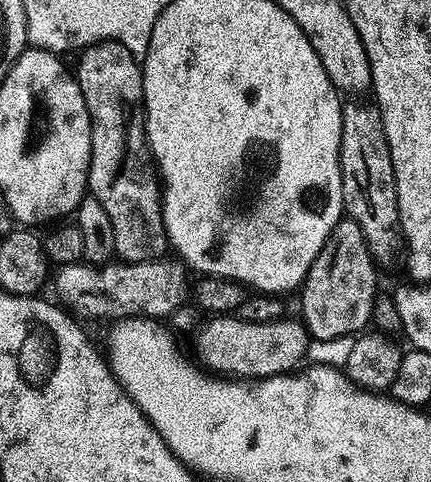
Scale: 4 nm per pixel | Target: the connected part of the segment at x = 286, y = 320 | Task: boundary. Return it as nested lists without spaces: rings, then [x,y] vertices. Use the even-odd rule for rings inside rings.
[[[238,317],[209,319],[200,329],[195,347],[199,350],[198,360],[214,372],[264,379],[270,375],[286,375],[307,359],[309,336],[298,318],[284,317],[264,323],[245,321]]]

